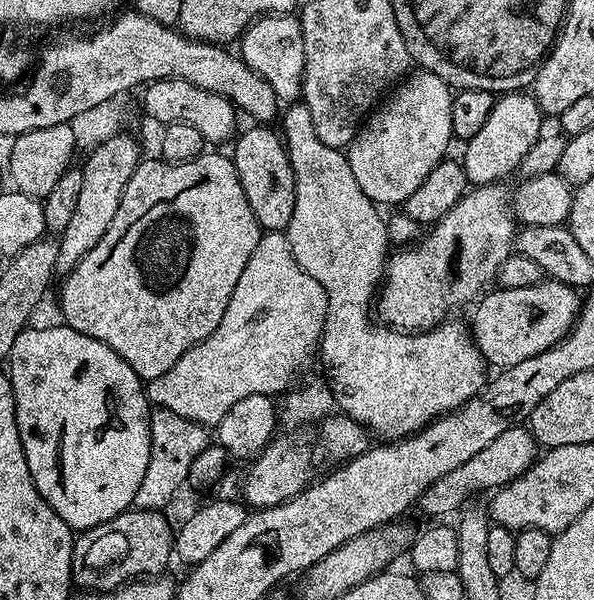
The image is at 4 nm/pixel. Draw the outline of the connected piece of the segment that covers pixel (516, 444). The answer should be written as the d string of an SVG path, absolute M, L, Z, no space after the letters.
M517 426L498 434L490 446L478 450L474 458L462 462L462 466L450 470L450 474L442 474L438 482L430 482L426 490L420 495L418 509L424 516L436 516L432 518L448 518L451 512L459 513L468 503L468 498L476 491L499 490L510 482L522 478L522 474L529 472L538 459L538 445L527 427Z

